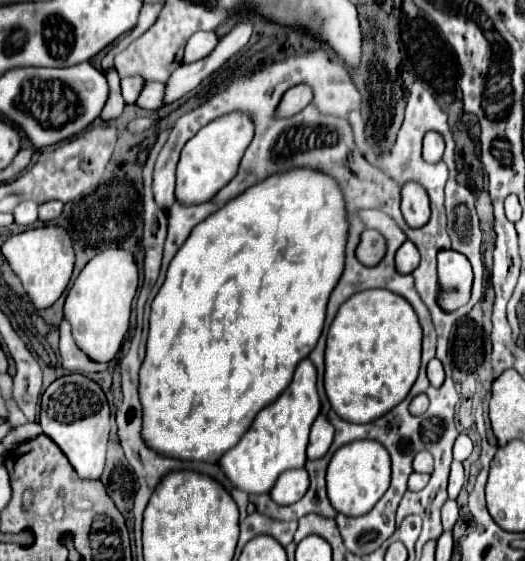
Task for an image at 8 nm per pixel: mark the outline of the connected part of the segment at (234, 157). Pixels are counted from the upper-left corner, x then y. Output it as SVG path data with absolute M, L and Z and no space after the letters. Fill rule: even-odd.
M231 113L219 117L205 125L181 151L181 159L177 163L177 187L175 197L179 203L205 203L213 193L221 191L229 179L235 177L239 161L253 139L253 123L245 113Z

